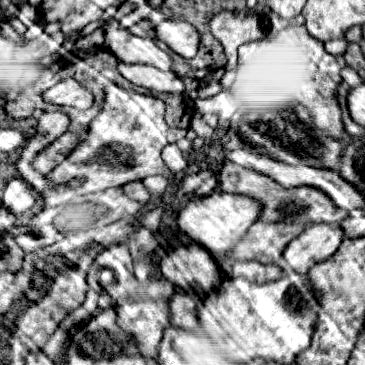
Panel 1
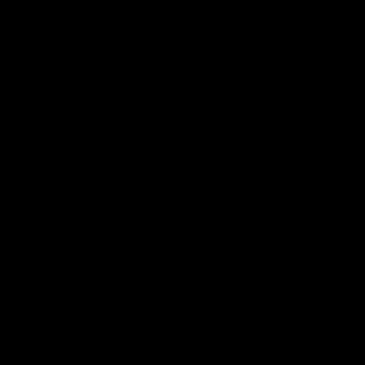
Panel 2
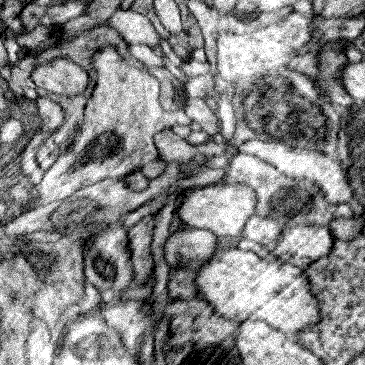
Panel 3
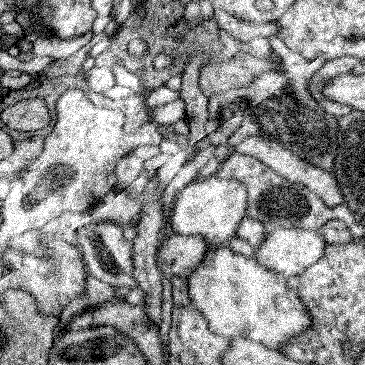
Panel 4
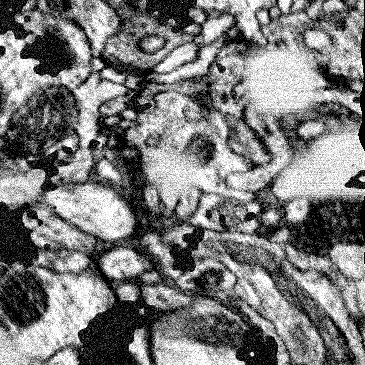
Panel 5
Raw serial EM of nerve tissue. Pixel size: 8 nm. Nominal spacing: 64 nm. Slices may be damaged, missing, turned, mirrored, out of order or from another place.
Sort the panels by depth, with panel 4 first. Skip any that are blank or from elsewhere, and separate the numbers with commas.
4, 3, 1, 5

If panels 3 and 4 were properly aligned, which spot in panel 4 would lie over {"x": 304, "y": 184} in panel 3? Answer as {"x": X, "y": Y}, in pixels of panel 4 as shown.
{"x": 301, "y": 185}

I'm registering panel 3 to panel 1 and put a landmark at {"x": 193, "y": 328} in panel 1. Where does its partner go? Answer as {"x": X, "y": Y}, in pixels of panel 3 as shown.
{"x": 195, "y": 297}

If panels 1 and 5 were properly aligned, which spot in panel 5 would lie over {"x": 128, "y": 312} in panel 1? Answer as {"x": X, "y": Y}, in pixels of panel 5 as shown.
{"x": 192, "y": 301}

